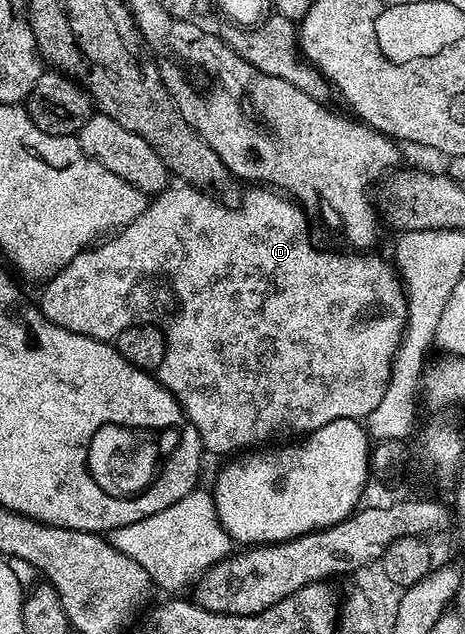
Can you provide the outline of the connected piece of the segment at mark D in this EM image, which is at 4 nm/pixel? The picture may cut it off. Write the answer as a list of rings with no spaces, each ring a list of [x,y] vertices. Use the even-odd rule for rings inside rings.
[[[178,187],[182,189],[167,188],[166,192],[159,193],[147,204],[146,209],[140,215],[136,215],[136,219],[132,223],[121,226],[113,235],[107,236],[101,243],[95,244],[89,249],[84,249],[77,253],[76,256],[68,262],[63,269],[49,281],[41,286],[42,301],[40,300],[40,308],[42,316],[46,317],[52,323],[56,323],[60,327],[64,327],[68,331],[76,331],[85,337],[94,337],[97,341],[110,341],[120,335],[120,331],[124,331],[124,327],[132,327],[133,325],[155,325],[162,334],[166,336],[166,350],[164,351],[164,363],[160,363],[160,367],[156,371],[156,376],[160,384],[170,392],[174,398],[182,404],[182,412],[186,414],[187,421],[192,427],[196,427],[196,431],[202,440],[202,448],[207,454],[210,453],[230,453],[237,454],[239,451],[249,450],[251,447],[261,446],[263,443],[270,443],[273,437],[278,437],[281,433],[298,433],[294,435],[309,435],[315,429],[324,427],[328,423],[332,423],[332,419],[364,419],[372,412],[380,399],[384,399],[384,391],[388,387],[388,379],[392,371],[392,363],[394,356],[398,350],[398,344],[402,342],[402,336],[406,330],[406,291],[402,288],[402,278],[399,277],[397,269],[389,260],[385,261],[382,257],[377,257],[374,251],[345,251],[346,253],[329,253],[326,249],[317,249],[314,241],[310,238],[310,225],[308,214],[297,201],[289,196],[283,195],[281,192],[275,191],[270,187],[250,187],[246,194],[242,197],[242,206],[239,209],[229,209],[226,205],[221,205],[217,201],[217,196],[211,195],[209,192],[193,187]]]

